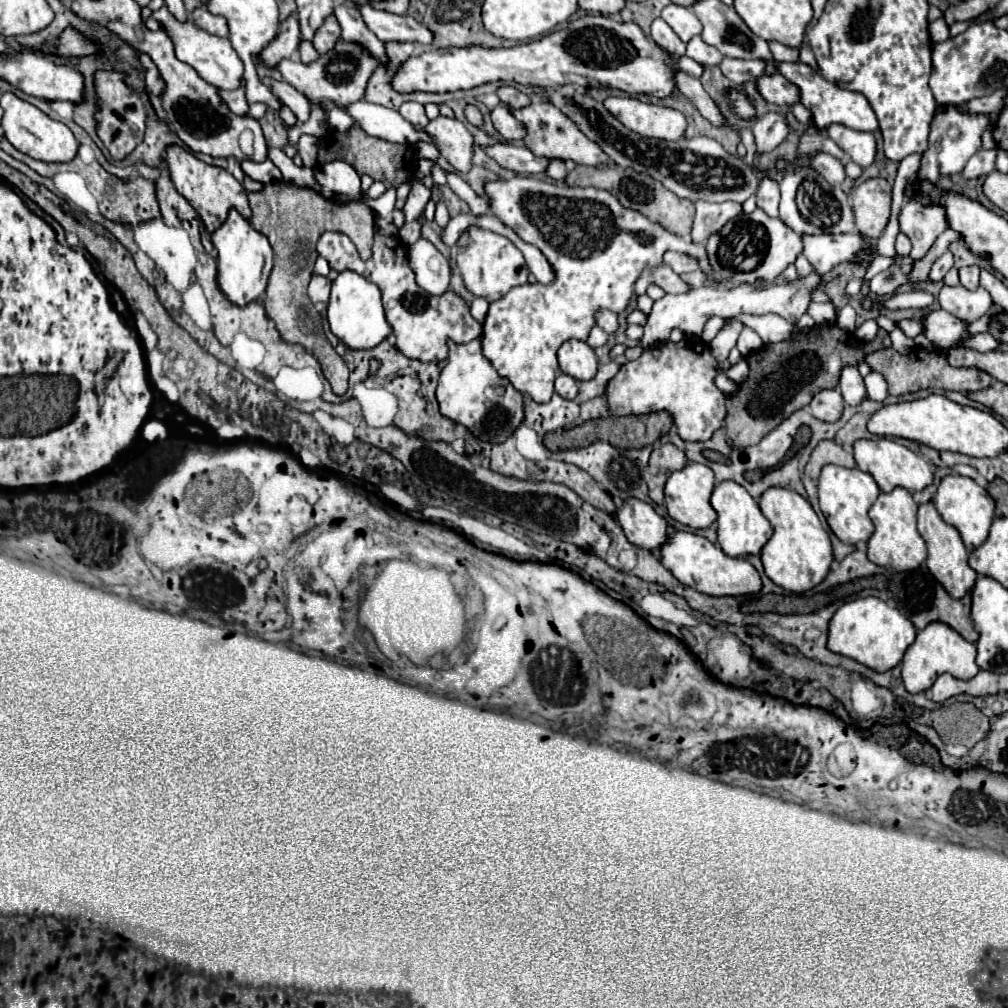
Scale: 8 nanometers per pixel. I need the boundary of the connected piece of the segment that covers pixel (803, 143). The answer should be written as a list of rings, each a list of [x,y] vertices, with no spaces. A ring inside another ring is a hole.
[[[804,132],[798,140],[798,158],[812,158],[820,152],[842,156],[842,150],[828,136],[822,136],[818,132],[814,132],[814,134]]]

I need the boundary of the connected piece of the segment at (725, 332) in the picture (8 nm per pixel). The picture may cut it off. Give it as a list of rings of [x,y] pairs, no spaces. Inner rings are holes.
[[[728,320],[726,326],[716,334],[716,338],[710,342],[710,350],[712,350],[712,356],[718,360],[720,368],[722,370],[728,370],[730,368],[730,362],[728,362],[728,352],[736,346],[736,338],[742,330],[742,324],[736,322],[736,320]]]

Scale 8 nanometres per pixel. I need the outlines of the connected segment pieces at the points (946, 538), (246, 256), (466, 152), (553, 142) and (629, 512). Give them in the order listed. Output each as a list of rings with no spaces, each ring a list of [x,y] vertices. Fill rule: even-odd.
[[[932,502],[918,506],[918,532],[928,548],[928,558],[926,558],[928,570],[948,590],[948,594],[952,594],[952,598],[962,598],[974,586],[978,574],[968,566],[968,550],[960,538],[960,532],[954,526],[948,526],[940,518]]]
[[[232,208],[226,222],[214,230],[212,244],[218,252],[218,284],[228,300],[238,306],[260,300],[266,292],[266,280],[272,272],[272,248],[268,238]]]
[[[438,116],[436,120],[428,122],[424,132],[434,138],[434,146],[438,148],[440,156],[446,158],[458,172],[470,170],[474,156],[474,136],[460,120]]]
[[[532,100],[530,106],[526,106],[524,110],[514,110],[512,114],[516,114],[516,118],[520,118],[520,122],[524,122],[524,126],[528,130],[524,142],[532,152],[548,154],[548,158],[574,160],[576,164],[584,164],[584,166],[606,164],[608,156],[594,142],[588,142],[588,138],[584,138],[584,134],[580,134],[580,130],[576,130],[576,124],[570,118],[564,118],[564,114],[560,114],[560,110],[556,110],[550,102]]]
[[[630,498],[624,502],[622,508],[614,514],[618,518],[618,524],[622,526],[626,538],[642,546],[646,550],[660,548],[660,542],[668,536],[668,524],[662,516],[654,512],[654,508],[638,498]]]

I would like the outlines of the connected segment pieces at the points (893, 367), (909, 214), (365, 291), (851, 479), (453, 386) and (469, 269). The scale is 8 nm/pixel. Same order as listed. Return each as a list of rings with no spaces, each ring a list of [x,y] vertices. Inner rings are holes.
[[[884,348],[880,352],[868,354],[866,362],[872,370],[880,372],[888,382],[888,392],[894,396],[902,396],[908,392],[924,390],[924,388],[940,388],[940,390],[954,390],[954,392],[974,392],[984,390],[992,384],[992,376],[988,372],[976,368],[952,368],[944,354],[940,352],[926,352],[924,348],[914,348],[910,354],[898,354],[894,348]]]
[[[910,200],[900,212],[900,230],[912,240],[912,260],[928,254],[932,242],[948,228],[946,210],[942,204],[922,204]]]
[[[352,270],[340,272],[338,278],[332,282],[332,294],[328,302],[328,322],[330,322],[330,330],[352,350],[374,348],[392,332],[384,316],[380,288]]]
[[[824,466],[822,474],[818,478],[818,498],[820,498],[820,510],[830,526],[830,530],[844,542],[844,544],[856,544],[856,542],[868,542],[868,538],[874,532],[874,524],[868,516],[870,506],[878,498],[880,488],[876,480],[858,470],[858,468],[842,468],[842,466]]]
[[[480,338],[466,342],[466,344],[456,344],[448,342],[450,346],[450,356],[446,366],[442,368],[436,398],[440,404],[440,412],[466,426],[476,438],[486,440],[486,442],[504,442],[514,434],[514,430],[520,426],[524,420],[524,400],[522,394],[504,378],[498,376],[494,366],[484,358]],[[496,388],[504,388],[502,396],[496,396]]]
[[[474,226],[468,228],[456,244],[456,264],[466,288],[474,296],[482,296],[488,302],[500,300],[510,288],[526,284],[528,280],[528,266],[524,262],[522,252],[508,238]]]

